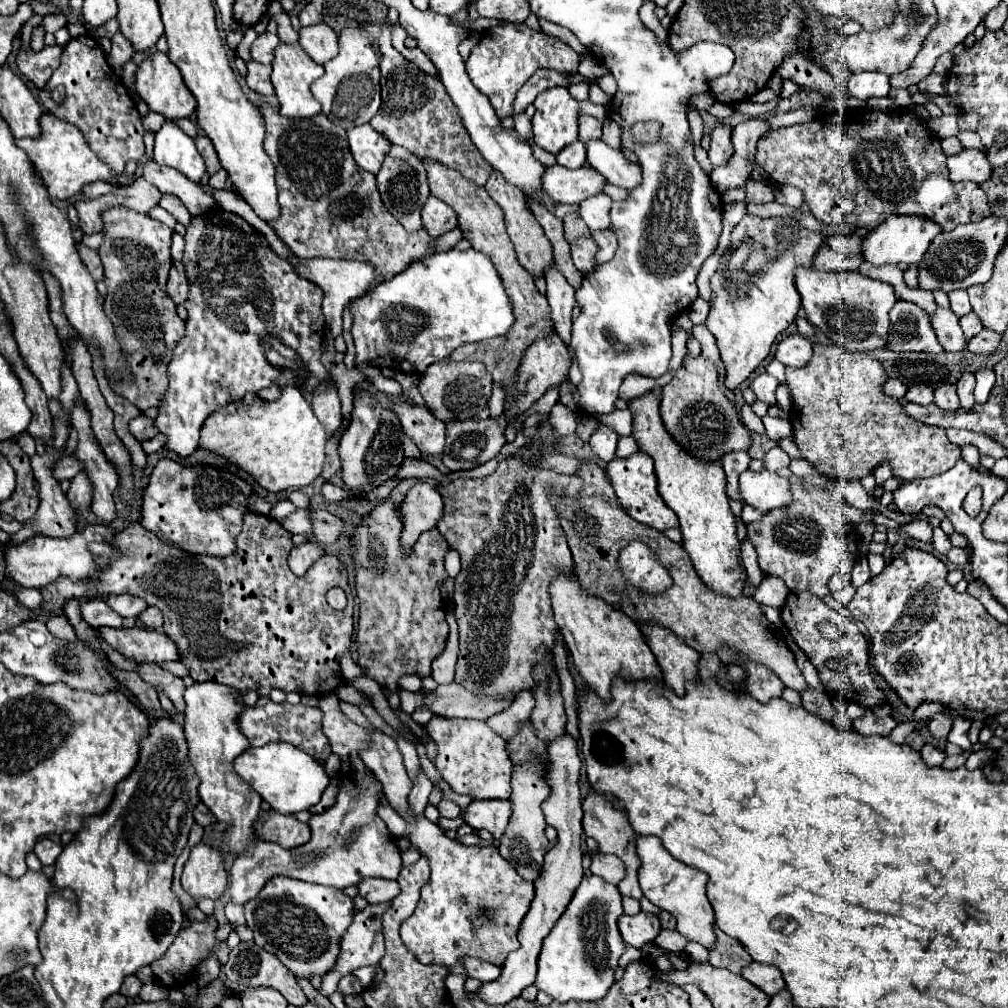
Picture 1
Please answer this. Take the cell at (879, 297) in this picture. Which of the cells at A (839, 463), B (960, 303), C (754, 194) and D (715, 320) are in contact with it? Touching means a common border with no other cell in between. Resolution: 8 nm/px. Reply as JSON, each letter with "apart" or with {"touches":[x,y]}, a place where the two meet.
{"A":{"touches":[838,345]},"B":"apart","C":"apart","D":{"touches":[795,284]}}

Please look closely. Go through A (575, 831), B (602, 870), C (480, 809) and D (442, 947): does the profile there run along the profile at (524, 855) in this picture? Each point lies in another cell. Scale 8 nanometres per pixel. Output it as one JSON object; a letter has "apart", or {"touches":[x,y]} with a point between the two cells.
{"A":{"touches":[546,797]},"B":"apart","C":{"touches":[509,818]},"D":{"touches":[513,867]}}

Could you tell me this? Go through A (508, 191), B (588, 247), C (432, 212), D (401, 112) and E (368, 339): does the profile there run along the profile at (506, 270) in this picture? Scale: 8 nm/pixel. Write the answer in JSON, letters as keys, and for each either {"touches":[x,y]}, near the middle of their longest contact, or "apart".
{"A":{"touches":[507,232]},"B":"apart","C":{"touches":[449,205]},"D":{"touches":[454,170]},"E":{"touches":[507,295]}}

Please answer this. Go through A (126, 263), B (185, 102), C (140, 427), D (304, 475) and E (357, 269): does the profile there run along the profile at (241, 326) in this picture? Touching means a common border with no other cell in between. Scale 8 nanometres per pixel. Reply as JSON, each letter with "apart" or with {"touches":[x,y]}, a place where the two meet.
{"A":{"touches":[170,361]},"B":"apart","C":{"touches":[156,427]},"D":{"touches":[218,409]},"E":{"touches":[322,292]}}

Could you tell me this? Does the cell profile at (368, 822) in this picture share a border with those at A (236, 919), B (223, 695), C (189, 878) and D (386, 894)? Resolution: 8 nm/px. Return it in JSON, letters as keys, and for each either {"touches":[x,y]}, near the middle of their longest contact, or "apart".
{"A":{"touches":[235,903]},"B":{"touches":[245,850]},"C":{"touches":[228,881]},"D":{"touches":[376,877]}}

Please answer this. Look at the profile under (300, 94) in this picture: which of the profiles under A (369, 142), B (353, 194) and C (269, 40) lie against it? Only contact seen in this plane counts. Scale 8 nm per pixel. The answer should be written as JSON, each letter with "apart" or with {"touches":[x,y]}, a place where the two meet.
{"A":"apart","B":{"touches":[293,118]},"C":{"touches":[273,53]}}

